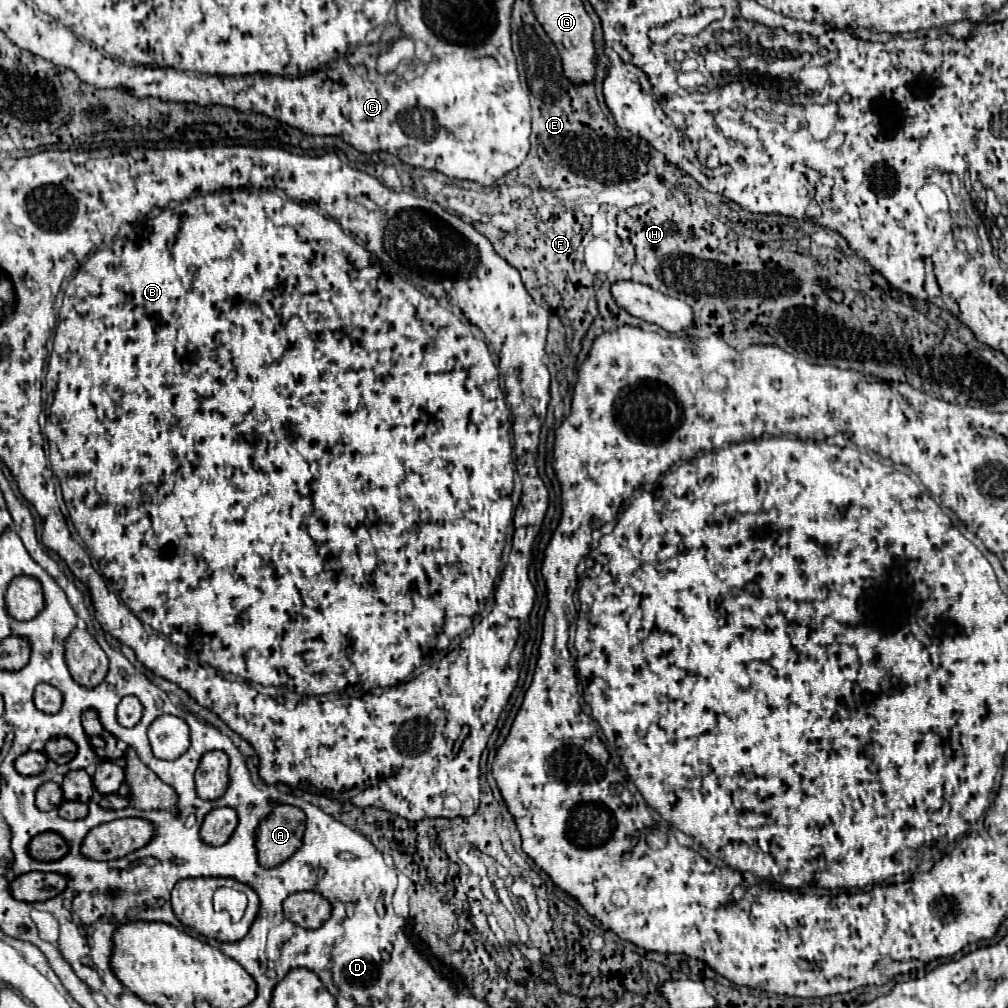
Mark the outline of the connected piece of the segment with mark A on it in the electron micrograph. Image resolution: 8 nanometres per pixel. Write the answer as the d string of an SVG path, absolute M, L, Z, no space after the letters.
M277 805L257 831L259 863L263 867L285 863L303 845L305 821L307 817L299 807Z

